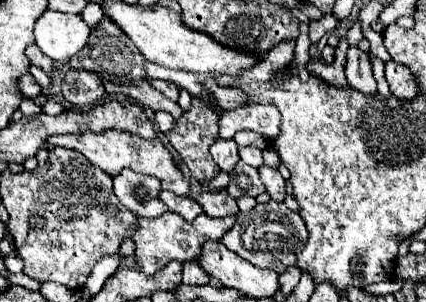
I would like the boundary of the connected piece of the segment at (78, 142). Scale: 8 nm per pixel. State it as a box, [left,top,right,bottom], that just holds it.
[49,131,189,197]

